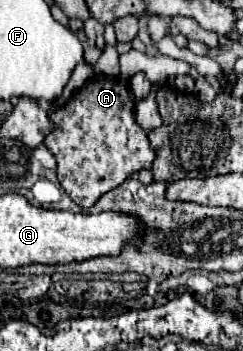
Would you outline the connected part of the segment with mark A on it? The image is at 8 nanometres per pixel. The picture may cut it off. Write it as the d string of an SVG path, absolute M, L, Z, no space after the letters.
M94 75L84 87L80 87L64 107L52 111L50 119L54 121L54 131L44 139L44 145L54 153L58 161L58 181L70 199L80 207L92 207L104 193L116 189L126 179L142 169L152 169L156 151L150 147L146 131L134 119L134 95L118 77Z

